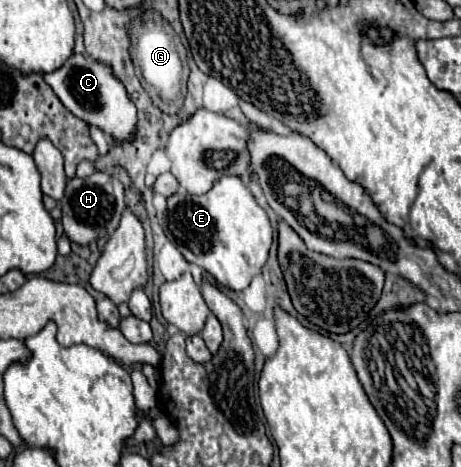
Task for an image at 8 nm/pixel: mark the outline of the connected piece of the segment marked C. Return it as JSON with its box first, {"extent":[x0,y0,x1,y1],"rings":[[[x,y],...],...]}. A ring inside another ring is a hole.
{"extent":[43,54,137,142],"rings":[[[73,54],[59,70],[45,74],[43,78],[65,104],[65,108],[83,118],[87,124],[101,128],[105,134],[121,142],[133,136],[137,124],[135,104],[127,98],[125,86],[115,76],[111,76],[111,70],[107,70],[107,66],[101,62],[83,54]]]}

